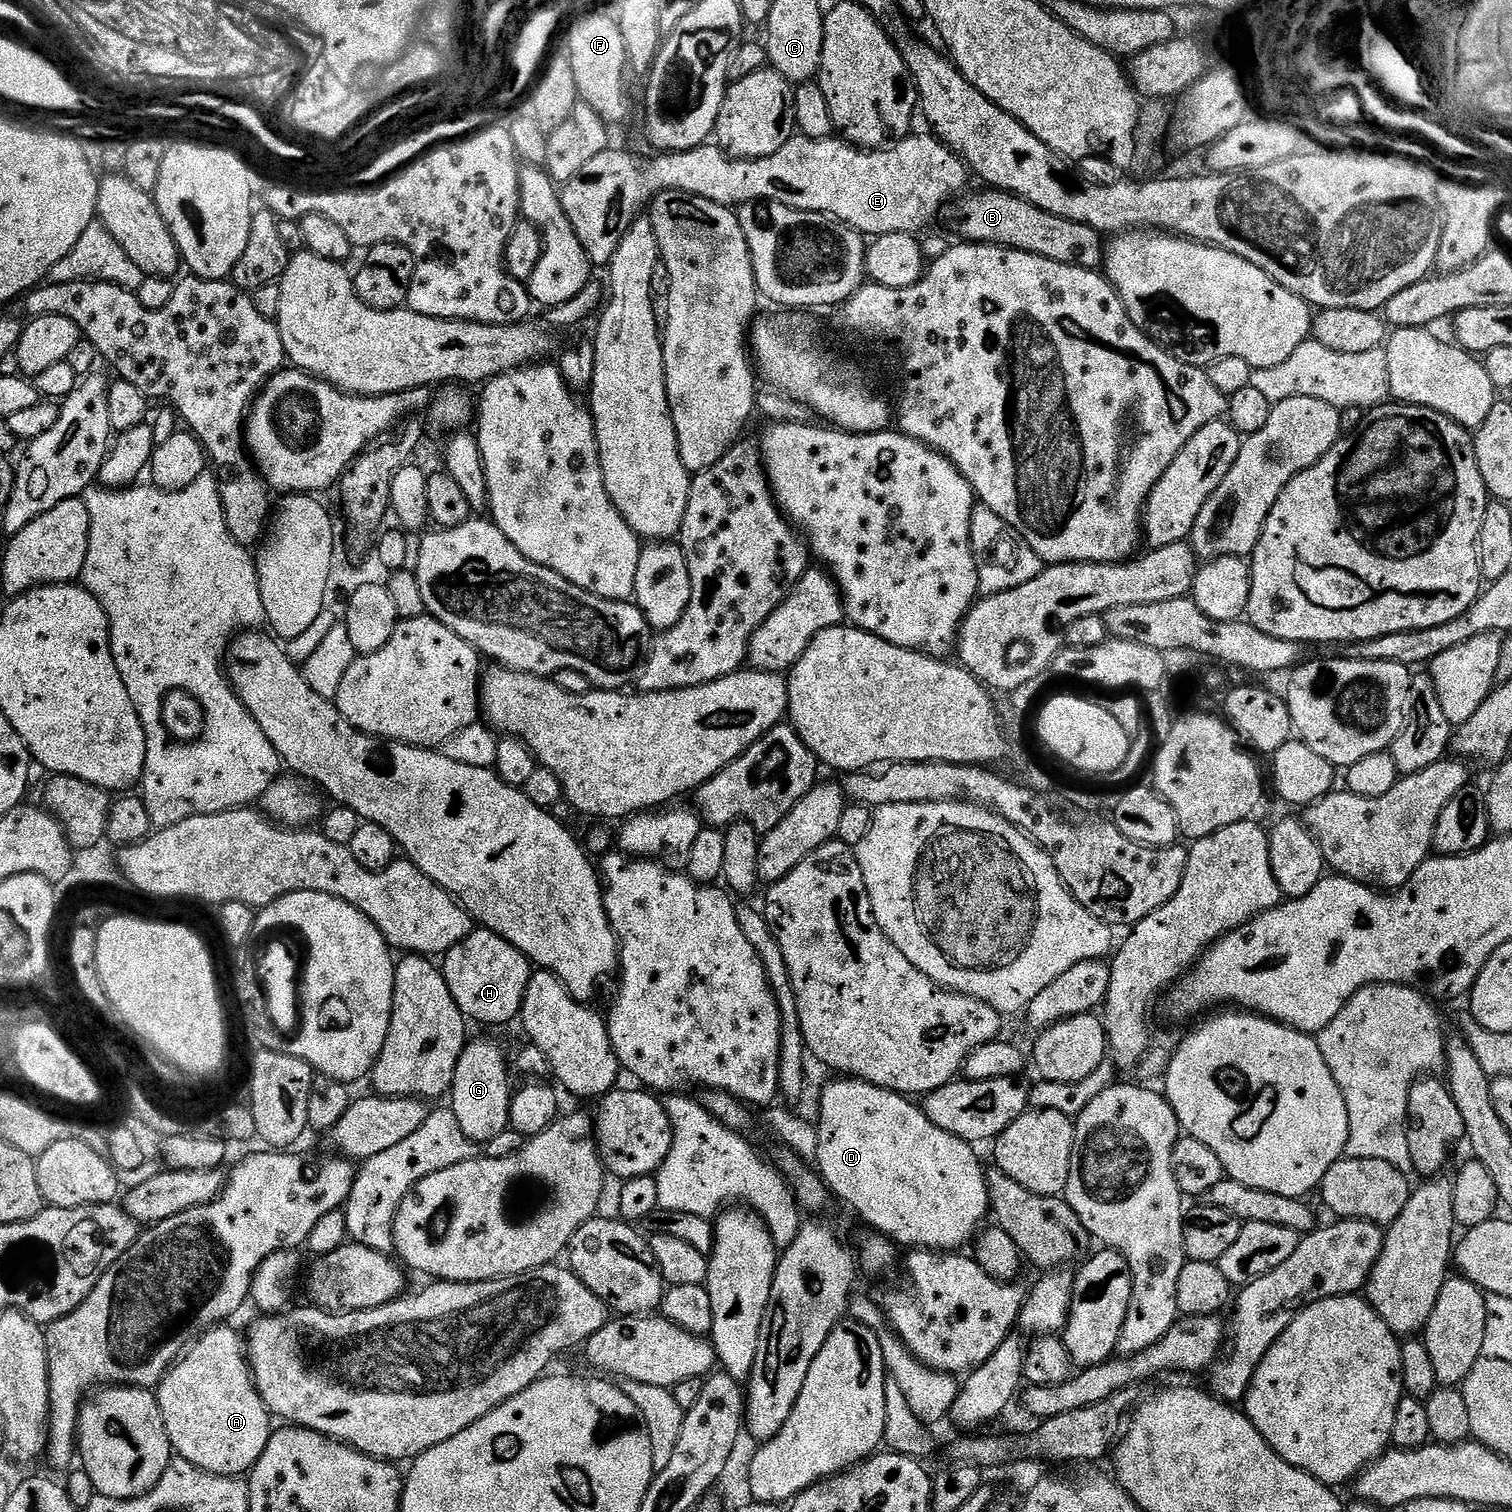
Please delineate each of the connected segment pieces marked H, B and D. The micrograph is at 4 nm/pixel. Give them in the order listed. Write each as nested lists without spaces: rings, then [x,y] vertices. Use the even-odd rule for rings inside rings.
[[[477,927],[465,940],[443,953],[442,960],[446,986],[450,986],[458,1010],[469,1021],[508,1024],[516,1015],[516,1019],[521,1015],[534,965],[507,938],[489,928]]]
[[[983,190],[977,196],[965,195],[955,201],[952,212],[952,228],[959,239],[977,244],[998,244],[1002,248],[1022,250],[1026,254],[1038,254],[1050,258],[1050,262],[1078,264],[1082,268],[1099,269],[1106,255],[1106,244],[1101,233],[1082,222],[1070,222],[1070,218],[1058,218],[1022,198],[999,190]]]
[[[836,1078],[833,1084],[825,1086],[824,1093],[820,1096],[820,1124],[818,1123],[816,1128],[816,1137],[818,1138],[818,1150],[814,1157],[814,1164],[817,1164],[815,1164],[815,1167],[818,1169],[829,1193],[835,1199],[837,1196],[842,1203],[849,1204],[872,1227],[872,1230],[875,1230],[881,1236],[887,1236],[897,1246],[905,1244],[905,1249],[908,1250],[931,1248],[934,1252],[955,1253],[957,1250],[963,1249],[960,1247],[968,1239],[969,1243],[977,1235],[978,1229],[985,1223],[985,1221],[983,1222],[984,1215],[986,1217],[989,1215],[988,1177],[985,1165],[980,1165],[980,1160],[976,1157],[977,1149],[967,1140],[958,1138],[954,1134],[946,1134],[946,1130],[938,1130],[938,1126],[934,1126],[934,1122],[930,1122],[927,1111],[921,1105],[919,1108],[916,1102],[898,1092],[879,1088],[865,1080]]]

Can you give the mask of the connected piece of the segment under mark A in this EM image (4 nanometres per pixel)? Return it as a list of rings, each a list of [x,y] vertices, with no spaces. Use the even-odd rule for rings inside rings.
[[[217,1326],[203,1333],[168,1369],[155,1393],[173,1453],[204,1472],[240,1478],[251,1472],[258,1458],[262,1458],[262,1450],[266,1450],[266,1442],[270,1442],[274,1431],[274,1417],[256,1389],[241,1333],[239,1336],[228,1327],[232,1326]]]

